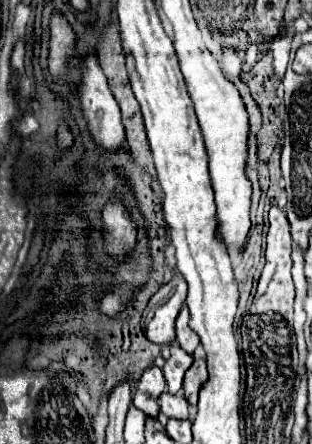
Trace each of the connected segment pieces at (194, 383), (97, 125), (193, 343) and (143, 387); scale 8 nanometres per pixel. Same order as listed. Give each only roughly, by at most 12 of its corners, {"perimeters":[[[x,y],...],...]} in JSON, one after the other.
{"perimeters":[[[196,359],[184,377],[184,395],[196,405],[208,379],[206,361]],[[96,57],[84,59],[80,101],[92,137],[126,147],[120,107]],[[188,307],[176,319],[178,345],[194,353],[200,337],[188,327]],[[150,367],[136,385],[134,407],[158,417],[166,391],[162,369]]]}

